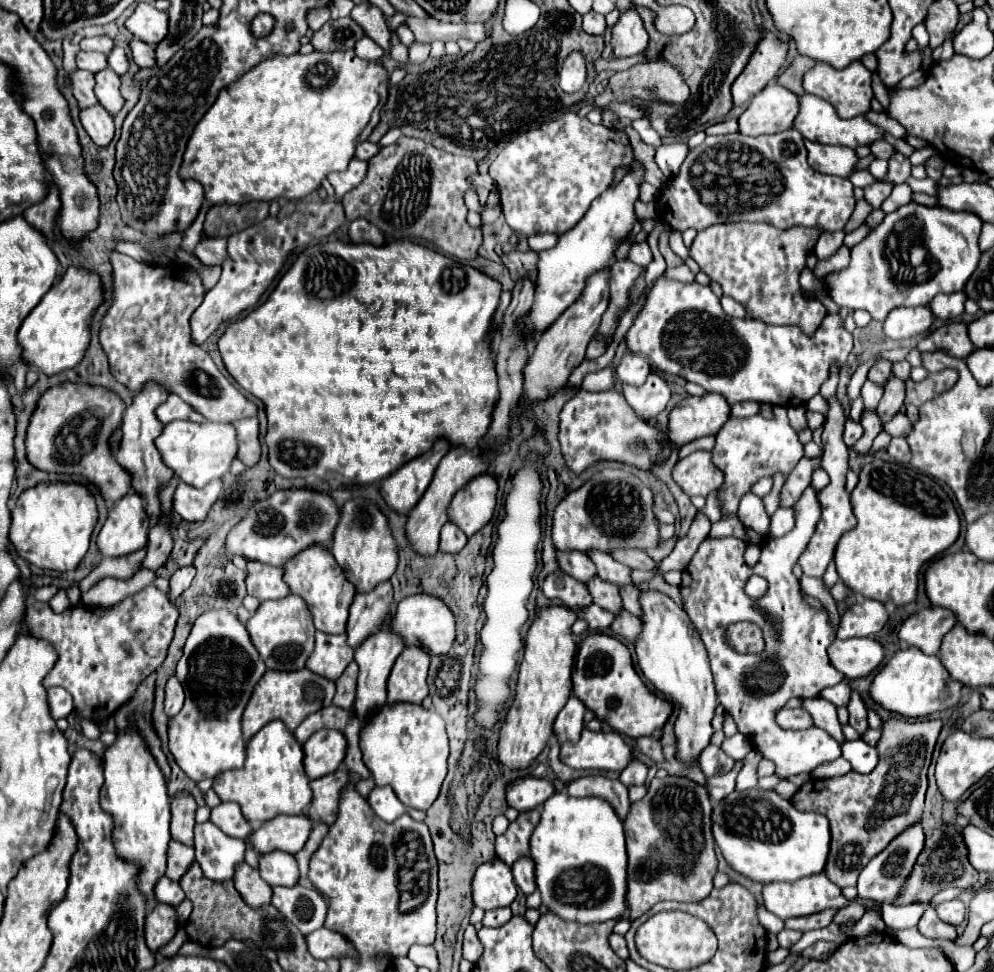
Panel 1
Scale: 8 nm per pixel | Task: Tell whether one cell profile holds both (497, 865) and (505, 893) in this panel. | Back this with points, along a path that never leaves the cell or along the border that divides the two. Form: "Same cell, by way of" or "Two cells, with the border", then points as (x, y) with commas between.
Same cell, by way of (497, 879)

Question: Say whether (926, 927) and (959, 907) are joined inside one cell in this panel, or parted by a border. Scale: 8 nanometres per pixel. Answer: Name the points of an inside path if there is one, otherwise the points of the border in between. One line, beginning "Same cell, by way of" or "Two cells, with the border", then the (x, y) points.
Two cells, with the border (934, 907), (936, 915), (939, 916), (939, 918), (943, 920), (943, 922), (946, 922), (947, 924), (952, 924), (953, 926), (957, 927)

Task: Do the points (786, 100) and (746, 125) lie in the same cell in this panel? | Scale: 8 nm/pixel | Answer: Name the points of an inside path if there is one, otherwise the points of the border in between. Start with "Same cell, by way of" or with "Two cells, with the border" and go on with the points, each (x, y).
Same cell, by way of (766, 108)

